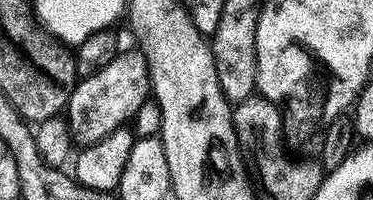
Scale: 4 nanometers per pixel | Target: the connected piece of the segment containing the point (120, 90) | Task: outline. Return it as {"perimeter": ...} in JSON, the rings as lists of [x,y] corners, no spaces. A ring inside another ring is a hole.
{"perimeter":[[[131,50],[123,56],[117,56],[110,59],[108,66],[96,70],[96,74],[81,77],[70,92],[64,119],[70,131],[71,141],[79,149],[92,146],[112,134],[112,130],[129,125],[136,110],[140,110],[140,106],[144,106],[144,102],[151,95],[150,79],[142,53]]]}

